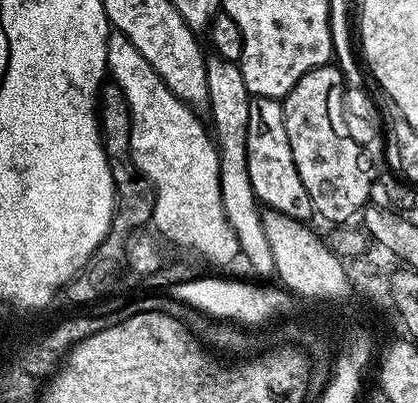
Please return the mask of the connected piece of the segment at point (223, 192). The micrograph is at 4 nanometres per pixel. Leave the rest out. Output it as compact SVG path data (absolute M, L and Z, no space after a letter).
M214 54L207 59L208 102L210 107L209 123L212 125L212 139L218 149L218 165L220 166L220 196L224 202L224 214L228 218L228 226L238 239L238 251L250 263L252 271L258 278L270 278L275 275L272 262L272 246L268 246L268 238L264 235L260 201L252 190L252 178L248 174L248 106L251 94L244 82L242 69L233 60Z

